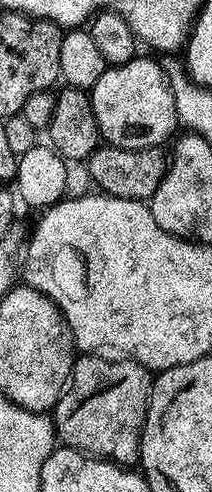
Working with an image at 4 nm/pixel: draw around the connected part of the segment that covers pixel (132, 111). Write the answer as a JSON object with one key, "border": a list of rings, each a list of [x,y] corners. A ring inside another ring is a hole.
{"border":[[[136,55],[128,63],[106,68],[88,92],[101,140],[115,149],[162,147],[166,140],[169,142],[175,136],[174,128],[179,128],[176,103],[166,72],[150,57]]]}

